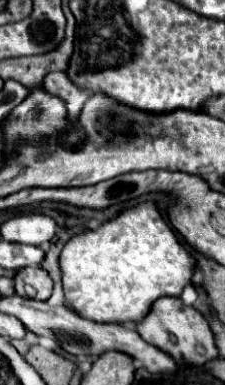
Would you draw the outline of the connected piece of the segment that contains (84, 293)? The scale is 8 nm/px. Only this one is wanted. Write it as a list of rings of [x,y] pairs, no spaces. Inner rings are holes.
[[[143,203],[119,213],[113,221],[103,223],[95,231],[85,231],[69,239],[59,257],[63,273],[63,295],[67,305],[83,319],[97,323],[139,323],[151,309],[153,301],[165,295],[179,297],[183,287],[191,283],[195,259],[183,247],[169,223],[163,219],[155,203]]]

